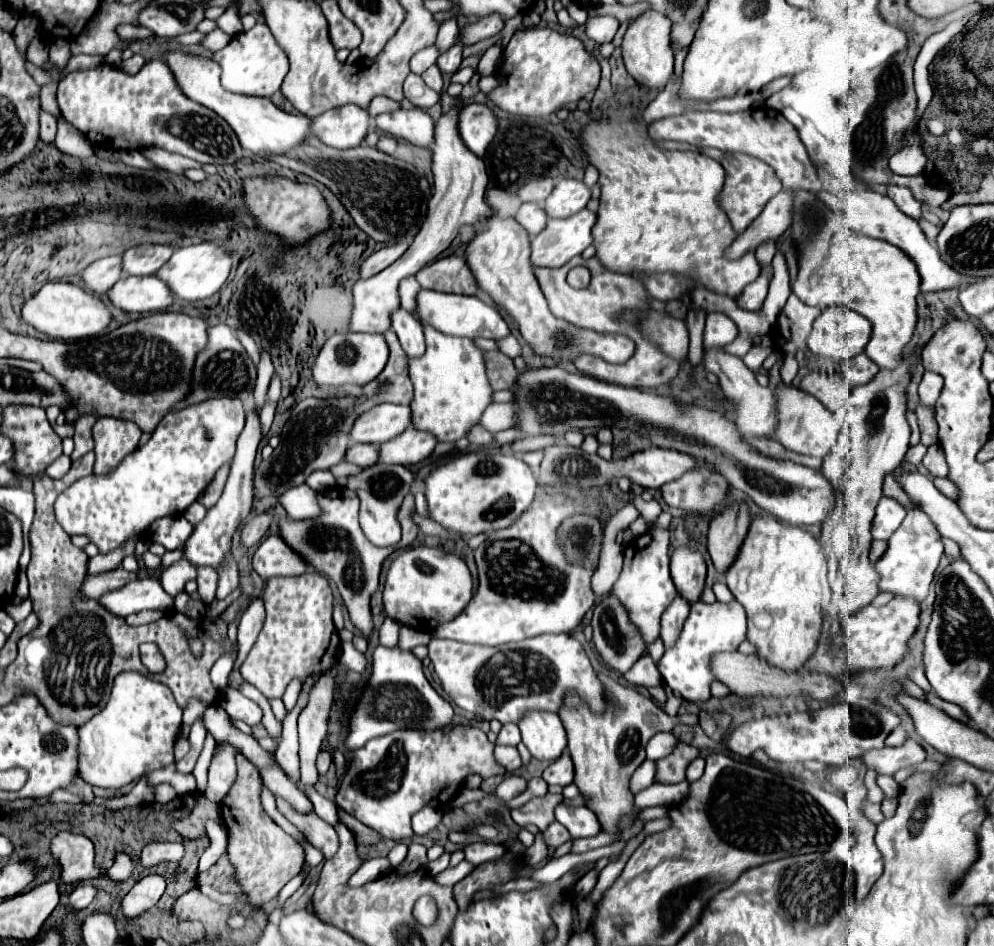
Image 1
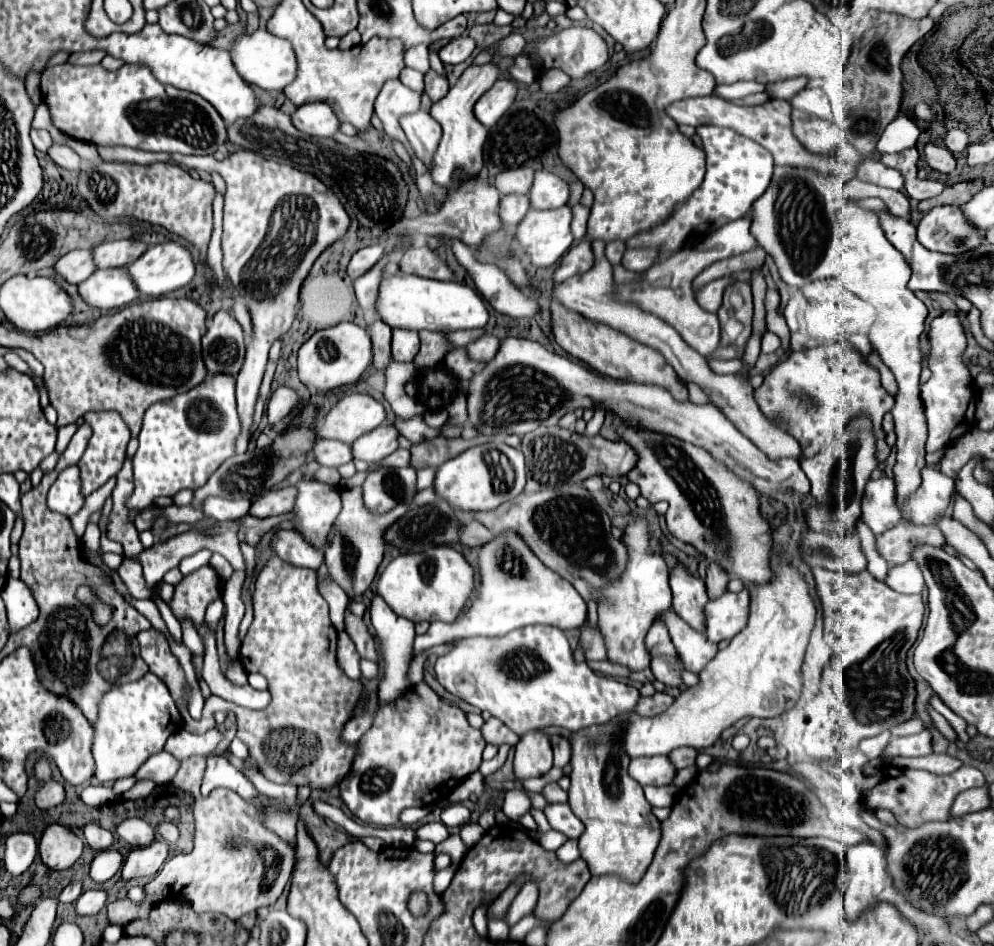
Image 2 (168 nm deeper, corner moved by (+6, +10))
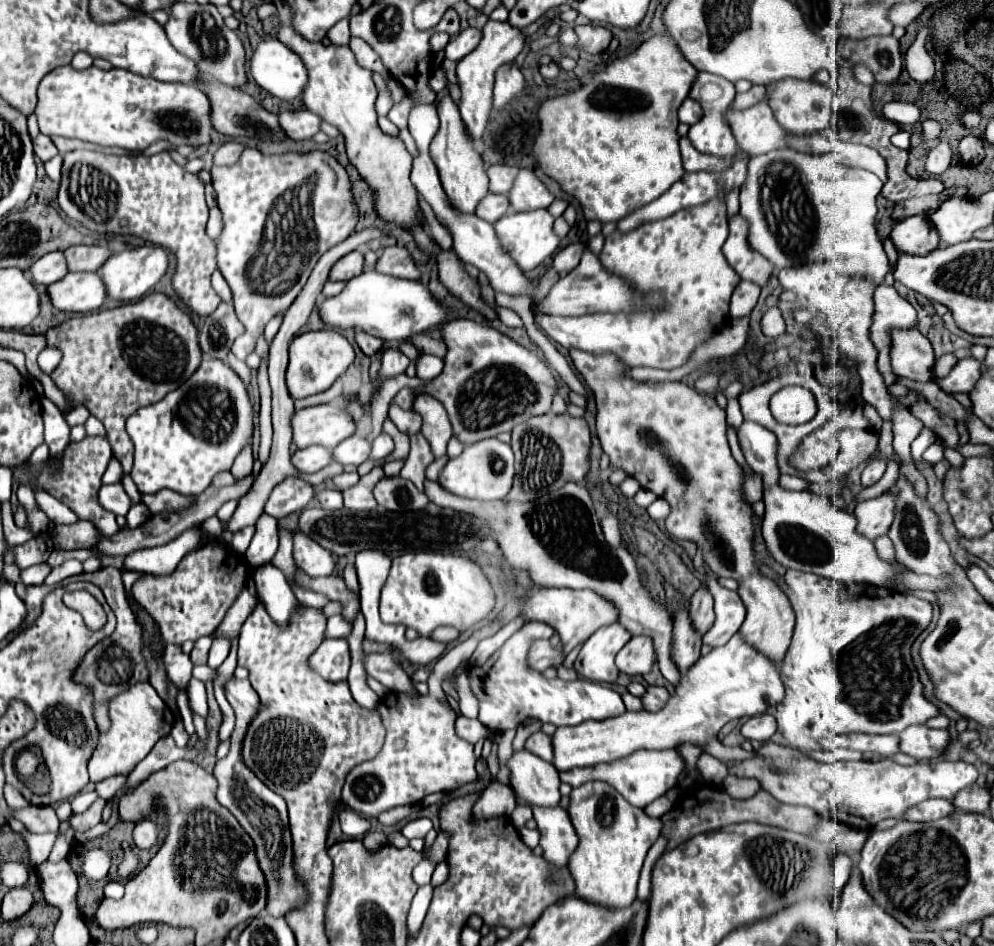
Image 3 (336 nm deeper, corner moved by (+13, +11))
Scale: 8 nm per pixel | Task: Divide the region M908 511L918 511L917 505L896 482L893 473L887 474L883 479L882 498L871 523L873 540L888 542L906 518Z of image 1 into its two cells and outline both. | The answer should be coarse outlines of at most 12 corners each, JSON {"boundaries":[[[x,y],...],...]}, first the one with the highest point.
{"boundaries":[[[893,473],[884,476],[882,496],[895,498],[908,511],[918,511]],[[880,499],[871,523],[873,540],[888,542],[908,510]]]}

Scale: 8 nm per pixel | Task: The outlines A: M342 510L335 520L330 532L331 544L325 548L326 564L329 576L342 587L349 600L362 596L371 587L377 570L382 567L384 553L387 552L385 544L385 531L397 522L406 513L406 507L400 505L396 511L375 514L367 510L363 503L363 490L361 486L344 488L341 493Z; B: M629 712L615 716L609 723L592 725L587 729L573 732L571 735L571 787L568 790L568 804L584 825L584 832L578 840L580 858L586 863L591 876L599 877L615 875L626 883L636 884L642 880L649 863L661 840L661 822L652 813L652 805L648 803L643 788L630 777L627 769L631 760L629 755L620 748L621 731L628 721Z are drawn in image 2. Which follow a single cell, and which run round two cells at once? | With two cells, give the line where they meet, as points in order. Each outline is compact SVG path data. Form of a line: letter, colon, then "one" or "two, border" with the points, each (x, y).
A: one
B: one

